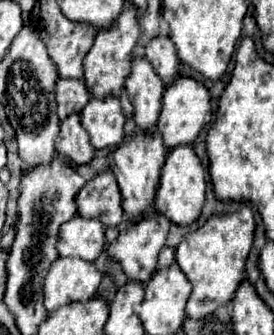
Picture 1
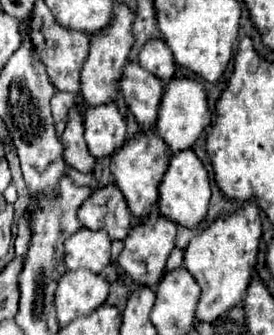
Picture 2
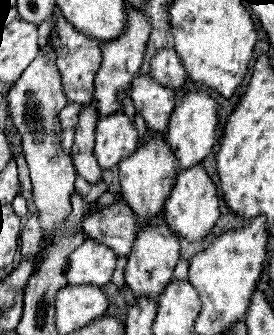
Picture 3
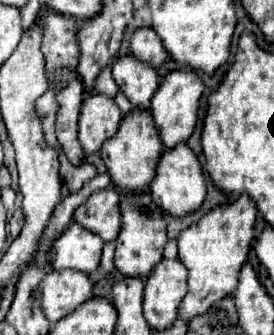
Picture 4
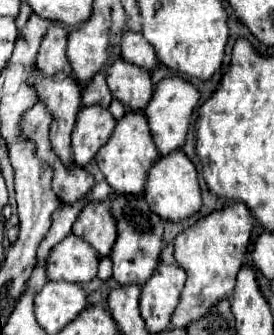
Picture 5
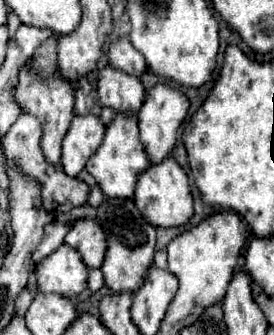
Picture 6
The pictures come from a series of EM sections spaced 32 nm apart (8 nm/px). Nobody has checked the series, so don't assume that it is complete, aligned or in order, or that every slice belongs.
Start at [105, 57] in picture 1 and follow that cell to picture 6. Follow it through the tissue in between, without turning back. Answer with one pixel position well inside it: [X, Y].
[78, 53]

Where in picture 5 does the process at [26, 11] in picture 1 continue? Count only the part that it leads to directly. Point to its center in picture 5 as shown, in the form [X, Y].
[6, 2]

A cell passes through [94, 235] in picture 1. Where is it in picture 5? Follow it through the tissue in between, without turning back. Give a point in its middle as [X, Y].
[73, 261]

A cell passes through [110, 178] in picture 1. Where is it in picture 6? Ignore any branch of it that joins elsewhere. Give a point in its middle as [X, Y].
[86, 237]

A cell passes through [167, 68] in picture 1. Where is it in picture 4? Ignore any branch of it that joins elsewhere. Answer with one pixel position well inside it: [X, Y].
[146, 45]

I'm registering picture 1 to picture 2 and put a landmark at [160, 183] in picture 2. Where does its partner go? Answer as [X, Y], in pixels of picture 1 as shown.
[155, 177]

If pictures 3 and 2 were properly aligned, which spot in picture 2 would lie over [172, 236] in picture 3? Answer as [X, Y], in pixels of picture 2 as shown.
[165, 221]

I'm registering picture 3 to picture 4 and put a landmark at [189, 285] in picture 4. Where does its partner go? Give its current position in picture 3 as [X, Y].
[198, 305]

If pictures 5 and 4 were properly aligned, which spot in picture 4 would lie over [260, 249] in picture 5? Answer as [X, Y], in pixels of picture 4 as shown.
[262, 242]

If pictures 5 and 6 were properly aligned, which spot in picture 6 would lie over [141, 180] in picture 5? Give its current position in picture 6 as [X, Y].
[133, 189]

